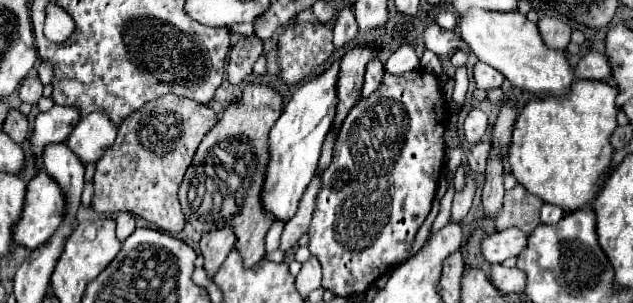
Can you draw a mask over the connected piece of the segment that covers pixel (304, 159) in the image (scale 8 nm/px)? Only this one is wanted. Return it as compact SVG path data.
M339 61L331 65L323 75L307 81L293 99L283 109L281 117L275 121L269 133L269 161L265 171L265 183L261 189L261 205L277 221L287 223L295 213L297 205L317 171L317 161L321 155L321 145L331 129L335 107L337 107L337 71Z

